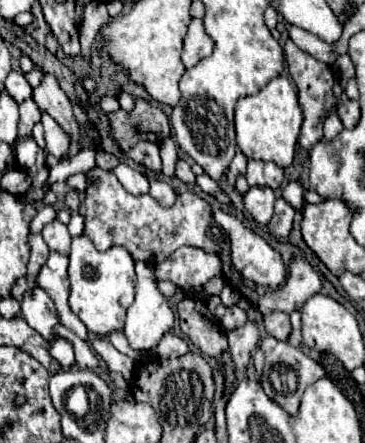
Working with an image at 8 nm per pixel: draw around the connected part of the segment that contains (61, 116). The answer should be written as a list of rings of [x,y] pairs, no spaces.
[[[49,73],[43,75],[39,87],[33,89],[33,99],[35,99],[35,103],[41,111],[49,113],[71,135],[71,149],[65,157],[71,157],[71,155],[79,153],[83,149],[81,127],[77,125],[77,121],[73,117],[73,109],[71,109],[69,99],[65,97],[63,89],[59,87],[59,83],[53,75],[49,75]]]

